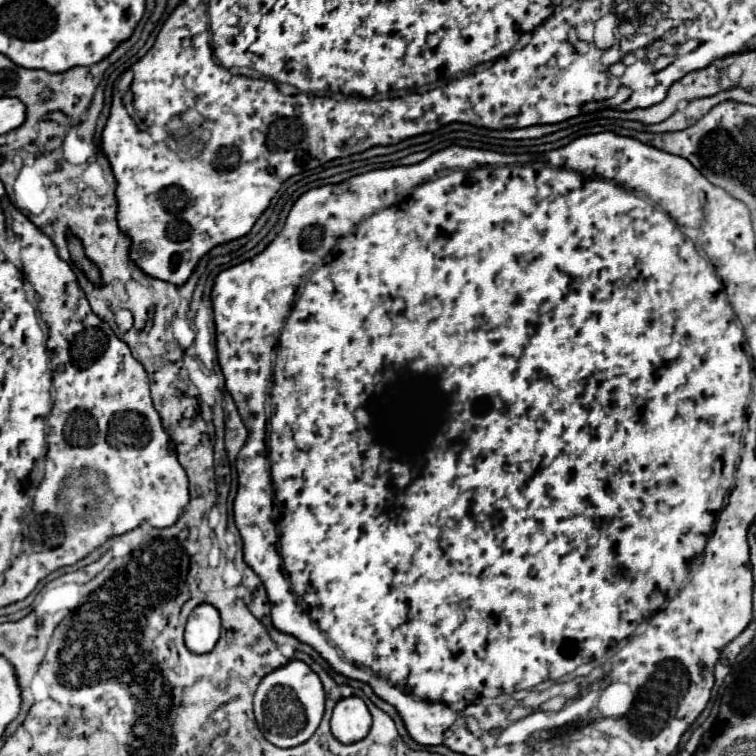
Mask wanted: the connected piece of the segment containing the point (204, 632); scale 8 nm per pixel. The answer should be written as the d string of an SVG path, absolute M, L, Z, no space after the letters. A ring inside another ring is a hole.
M212 604L196 606L186 622L186 632L184 632L186 646L196 654L204 654L216 646L218 638L220 638L218 610Z

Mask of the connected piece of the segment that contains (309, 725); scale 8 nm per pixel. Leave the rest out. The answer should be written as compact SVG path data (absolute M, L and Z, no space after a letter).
M290 660L260 680L254 694L254 716L268 742L280 748L292 748L306 742L314 734L324 714L324 702L326 696L320 678L310 670L308 664Z

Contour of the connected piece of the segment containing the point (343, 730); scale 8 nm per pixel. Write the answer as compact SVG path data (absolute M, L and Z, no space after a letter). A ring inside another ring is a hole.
M358 696L342 698L334 706L330 728L334 738L340 740L342 744L354 744L362 740L368 734L370 726L372 726L372 718L362 698Z

